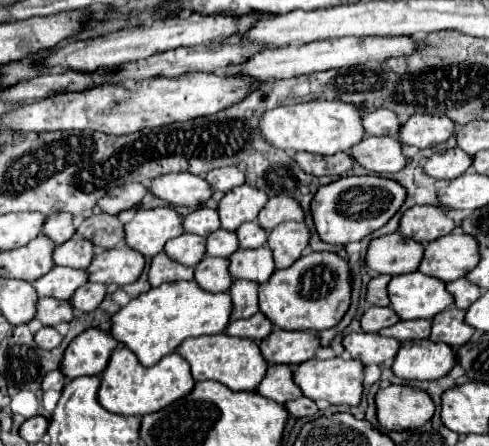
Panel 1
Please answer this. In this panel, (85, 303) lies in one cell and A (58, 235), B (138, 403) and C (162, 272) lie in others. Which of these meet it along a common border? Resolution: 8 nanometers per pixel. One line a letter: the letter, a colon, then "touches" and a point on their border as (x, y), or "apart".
A: apart
B: apart
C: apart

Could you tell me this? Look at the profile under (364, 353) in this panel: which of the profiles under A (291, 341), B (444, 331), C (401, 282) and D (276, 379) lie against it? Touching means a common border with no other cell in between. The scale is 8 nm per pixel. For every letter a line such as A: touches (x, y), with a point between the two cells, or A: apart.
A: apart
B: apart
C: apart
D: apart

